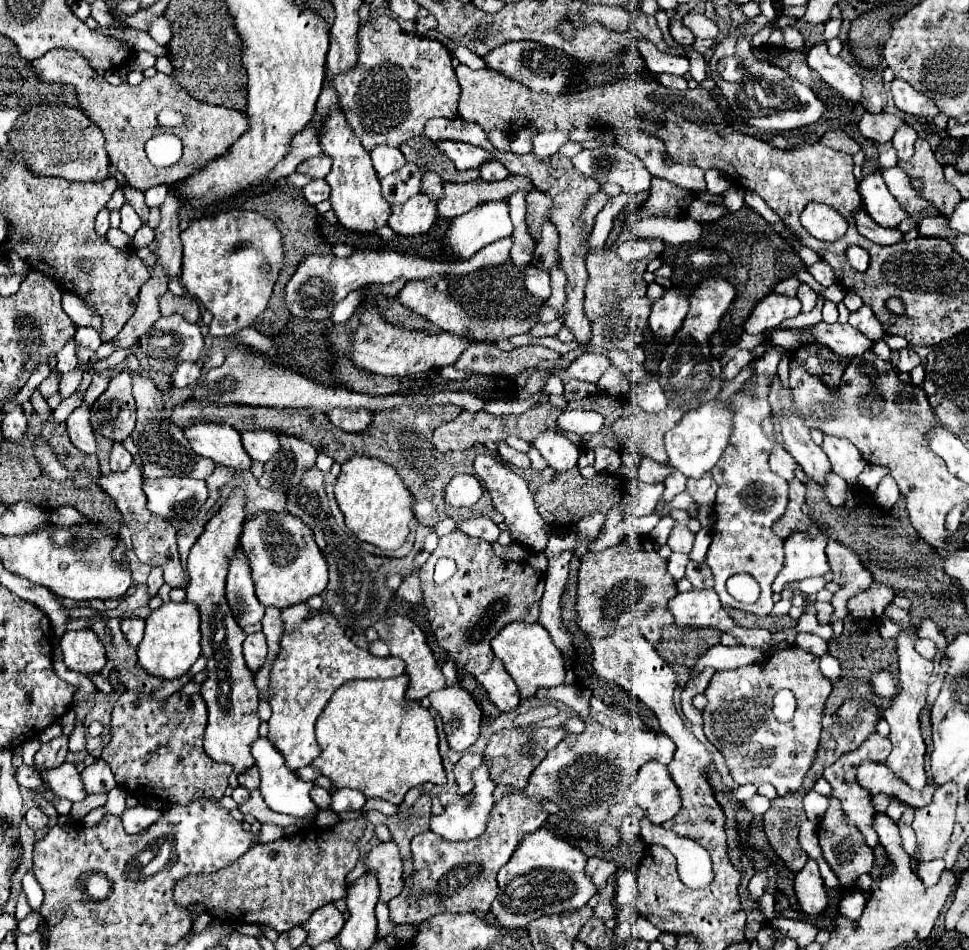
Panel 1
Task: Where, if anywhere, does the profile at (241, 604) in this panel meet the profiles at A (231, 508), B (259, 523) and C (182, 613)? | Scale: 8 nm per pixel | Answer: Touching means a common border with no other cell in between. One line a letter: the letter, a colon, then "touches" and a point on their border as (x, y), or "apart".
A: touches (225, 591)
B: touches (251, 575)
C: apart

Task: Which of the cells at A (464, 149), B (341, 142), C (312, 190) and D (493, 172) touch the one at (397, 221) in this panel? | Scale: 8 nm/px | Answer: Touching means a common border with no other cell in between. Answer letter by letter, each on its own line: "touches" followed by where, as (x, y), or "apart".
A: apart
B: touches (389, 215)
C: apart
D: apart

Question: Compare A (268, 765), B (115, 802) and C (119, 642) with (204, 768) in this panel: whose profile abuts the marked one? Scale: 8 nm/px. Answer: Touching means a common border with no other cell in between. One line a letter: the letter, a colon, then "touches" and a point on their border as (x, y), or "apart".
A: apart
B: touches (123, 788)
C: touches (149, 695)

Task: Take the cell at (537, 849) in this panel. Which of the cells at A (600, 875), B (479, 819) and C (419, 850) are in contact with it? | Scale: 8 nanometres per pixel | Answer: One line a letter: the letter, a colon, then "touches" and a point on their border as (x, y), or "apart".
A: touches (588, 876)
B: apart
C: touches (507, 862)

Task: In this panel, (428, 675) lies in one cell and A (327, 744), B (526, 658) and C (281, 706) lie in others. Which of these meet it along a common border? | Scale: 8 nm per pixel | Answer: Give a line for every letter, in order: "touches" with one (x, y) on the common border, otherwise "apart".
A: touches (407, 689)
B: apart
C: touches (401, 660)

